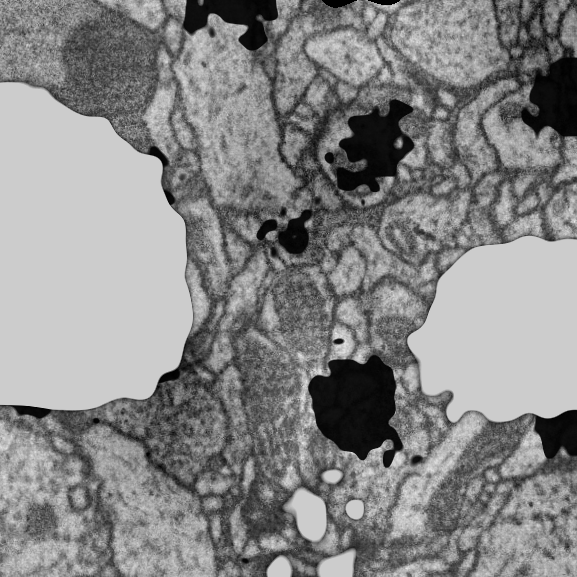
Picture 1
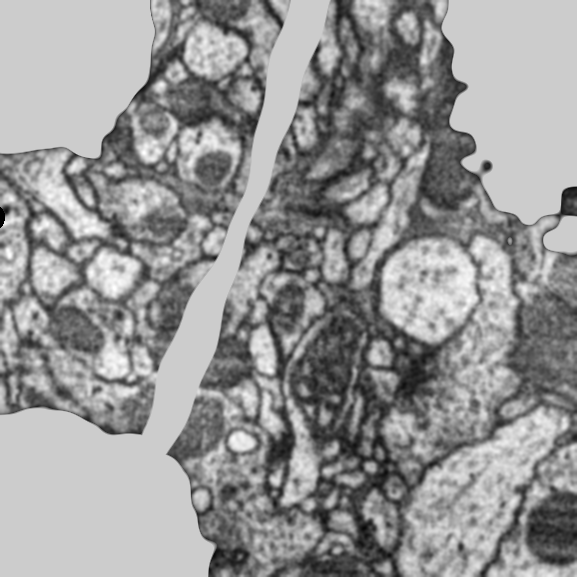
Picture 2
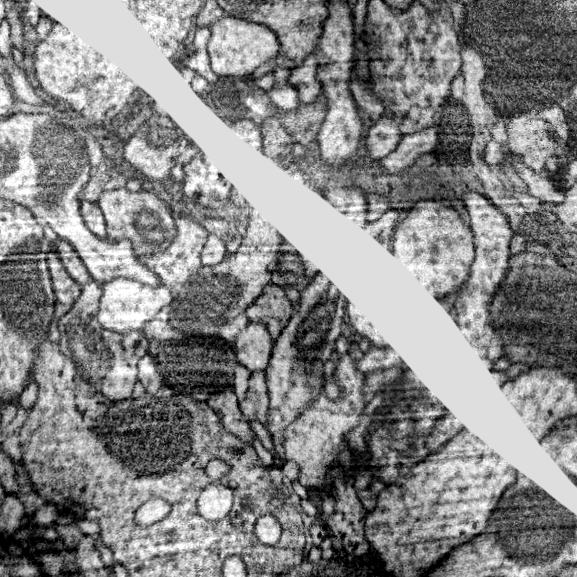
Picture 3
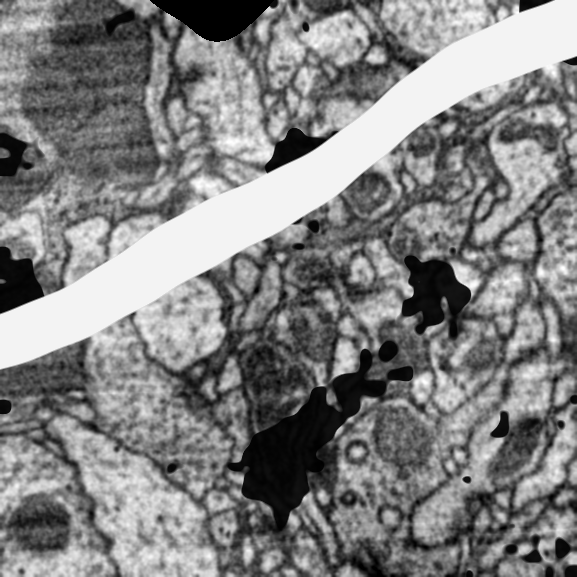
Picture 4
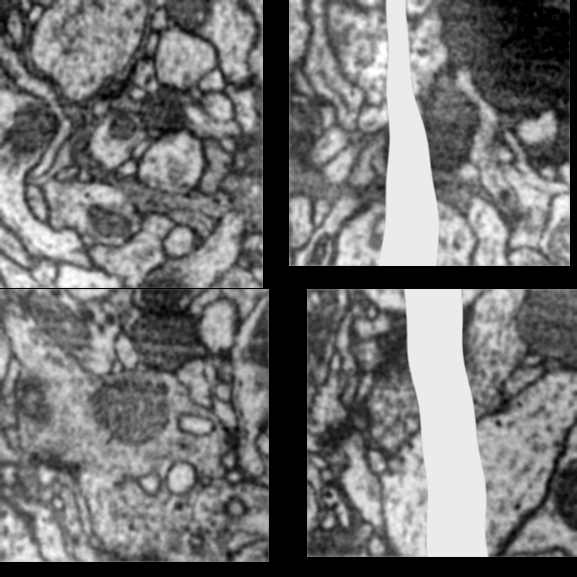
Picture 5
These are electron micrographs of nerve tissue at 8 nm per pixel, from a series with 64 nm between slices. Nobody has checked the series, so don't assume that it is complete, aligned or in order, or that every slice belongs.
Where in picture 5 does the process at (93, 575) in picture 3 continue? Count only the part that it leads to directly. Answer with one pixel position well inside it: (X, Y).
(72, 519)

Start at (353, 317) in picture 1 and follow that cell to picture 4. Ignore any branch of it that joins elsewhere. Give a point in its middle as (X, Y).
(348, 328)

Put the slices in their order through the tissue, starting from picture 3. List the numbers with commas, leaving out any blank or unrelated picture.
3, 5, 2, 4, 1

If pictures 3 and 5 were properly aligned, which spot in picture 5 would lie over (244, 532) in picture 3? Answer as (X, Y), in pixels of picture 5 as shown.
(210, 509)

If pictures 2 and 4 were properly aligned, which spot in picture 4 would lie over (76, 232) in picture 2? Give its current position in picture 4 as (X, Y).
(484, 247)

